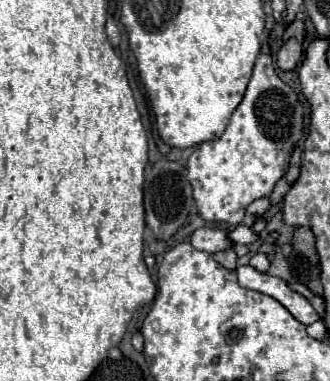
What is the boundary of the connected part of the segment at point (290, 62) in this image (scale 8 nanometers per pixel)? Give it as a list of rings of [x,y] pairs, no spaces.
[[[289,39],[283,43],[283,47],[277,53],[277,65],[281,71],[293,71],[297,67],[297,63],[301,61],[303,49],[295,39]]]

